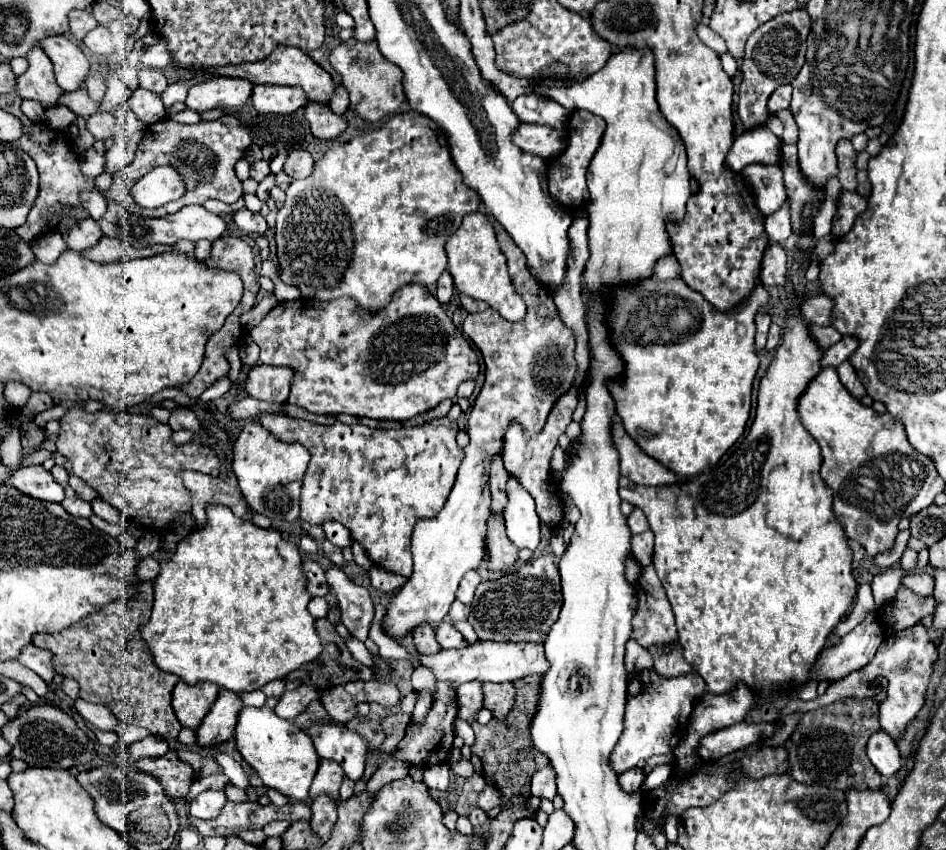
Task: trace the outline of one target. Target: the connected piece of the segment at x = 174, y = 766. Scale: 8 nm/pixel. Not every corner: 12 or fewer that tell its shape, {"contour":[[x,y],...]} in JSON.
{"contour":[[173,750],[135,768],[161,780],[171,800],[189,792],[193,768]]}

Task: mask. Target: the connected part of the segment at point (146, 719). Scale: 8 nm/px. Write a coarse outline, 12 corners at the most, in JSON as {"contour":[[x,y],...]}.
{"contour":[[153,582],[131,602],[33,644],[79,698],[167,742],[177,676],[141,638]]}

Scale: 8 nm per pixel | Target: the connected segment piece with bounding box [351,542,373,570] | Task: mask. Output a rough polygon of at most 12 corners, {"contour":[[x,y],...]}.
{"contour":[[357,542],[351,546],[359,568],[371,570],[371,558]]}

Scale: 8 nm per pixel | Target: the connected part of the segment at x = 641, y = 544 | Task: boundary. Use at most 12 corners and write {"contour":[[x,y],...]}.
{"contour":[[653,532],[635,534],[633,558],[643,568],[653,556]]}

